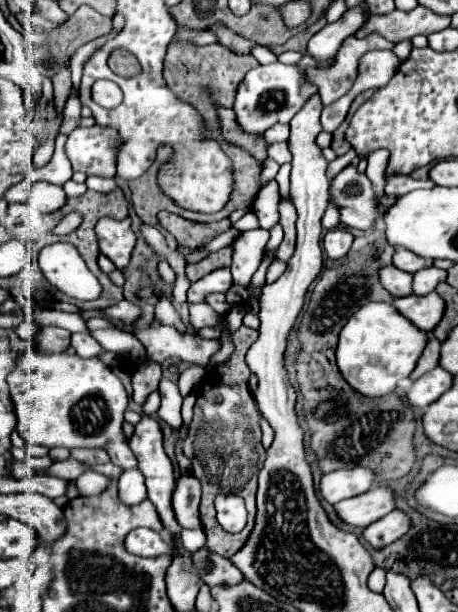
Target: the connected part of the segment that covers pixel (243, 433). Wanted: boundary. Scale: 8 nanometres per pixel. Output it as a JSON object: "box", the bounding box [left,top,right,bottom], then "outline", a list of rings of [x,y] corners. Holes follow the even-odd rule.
{"box":[184,325,266,559],"outline":[[[242,325],[232,333],[234,341],[234,353],[230,361],[226,363],[224,373],[210,373],[198,393],[196,405],[194,405],[194,419],[190,423],[190,433],[184,441],[184,453],[192,461],[192,475],[200,479],[202,483],[202,503],[200,503],[200,521],[208,539],[208,549],[224,559],[230,559],[234,553],[238,553],[255,525],[256,517],[256,491],[258,487],[258,473],[262,471],[262,465],[266,461],[266,449],[262,447],[262,433],[258,425],[258,411],[254,397],[250,395],[246,385],[236,385],[232,377],[226,373],[250,373],[244,355],[258,337],[256,329],[250,329]],[[216,397],[222,397],[224,401],[220,405],[214,403]],[[230,397],[230,401],[228,401]],[[220,493],[234,493],[244,497],[245,506],[248,512],[247,523],[244,529],[238,533],[228,533],[222,529],[222,525],[216,521],[216,507],[214,499]]]}

